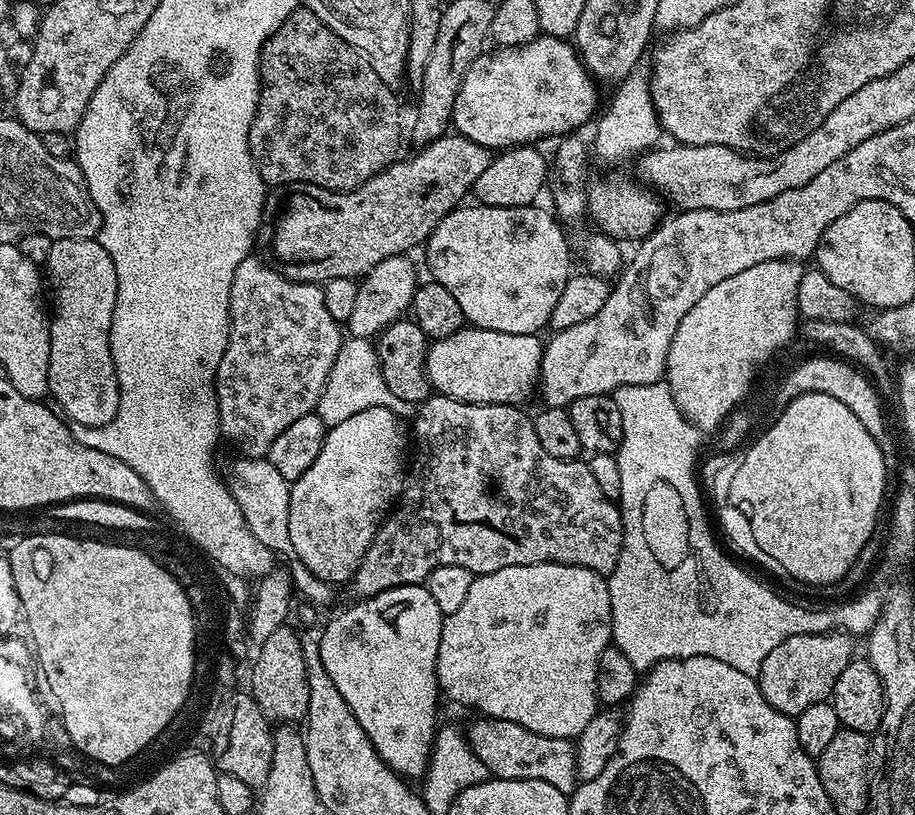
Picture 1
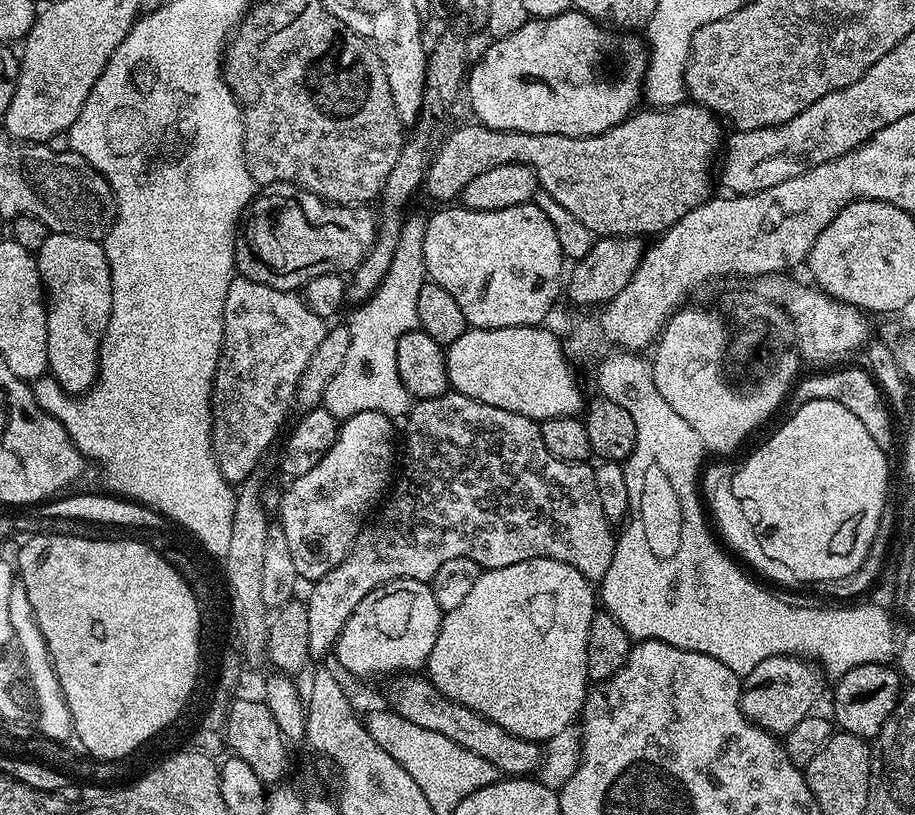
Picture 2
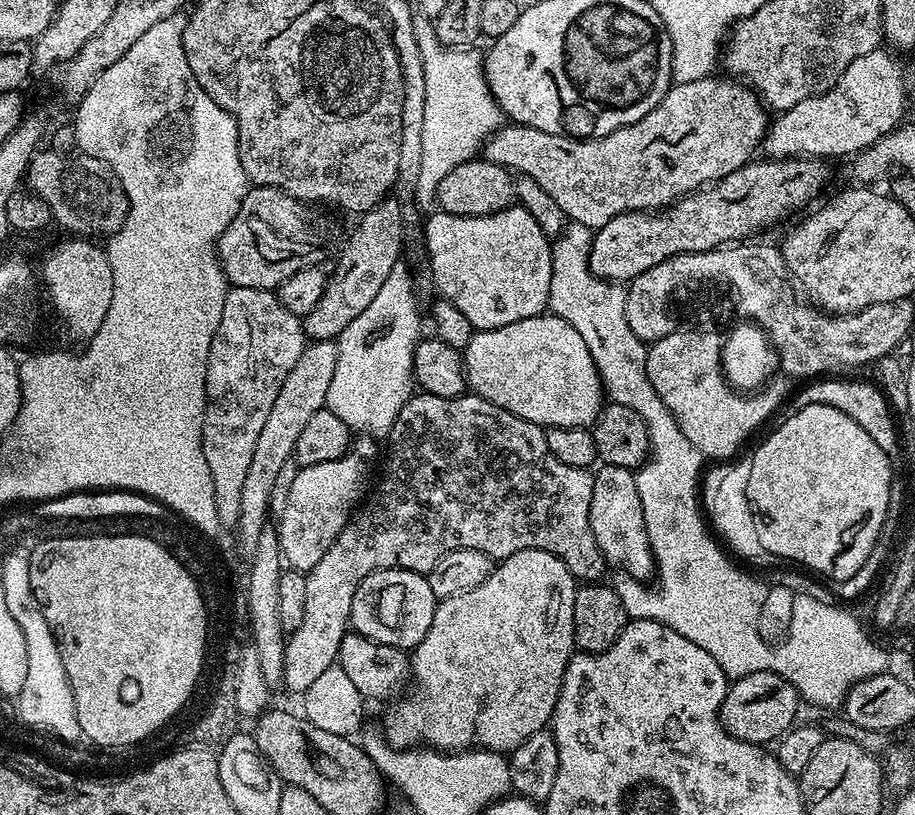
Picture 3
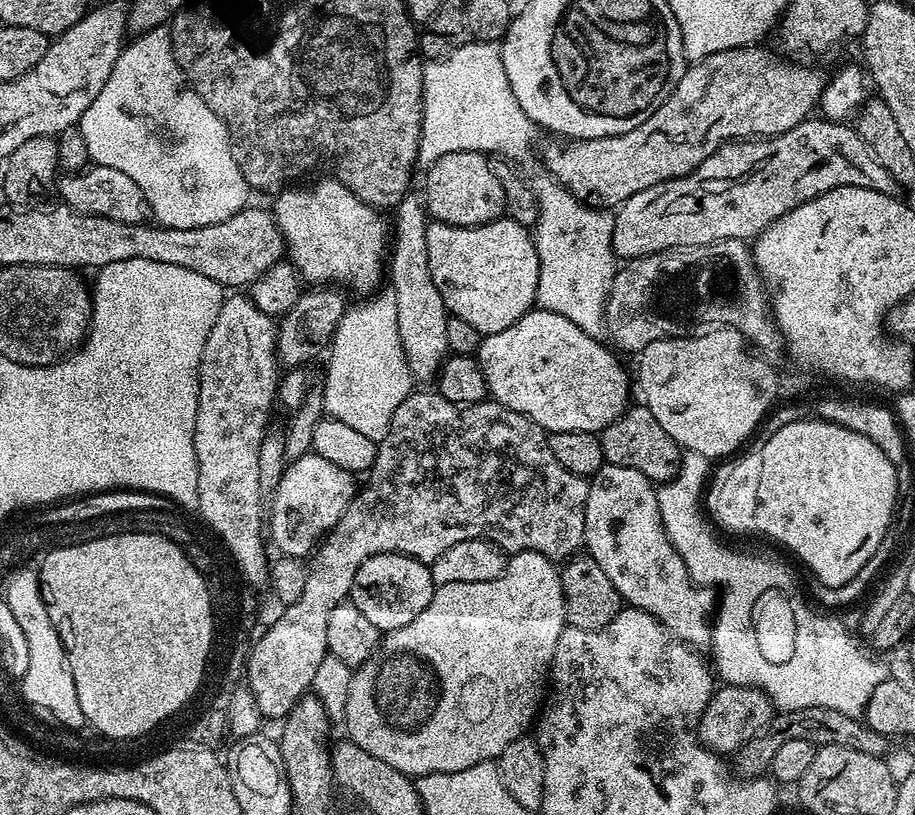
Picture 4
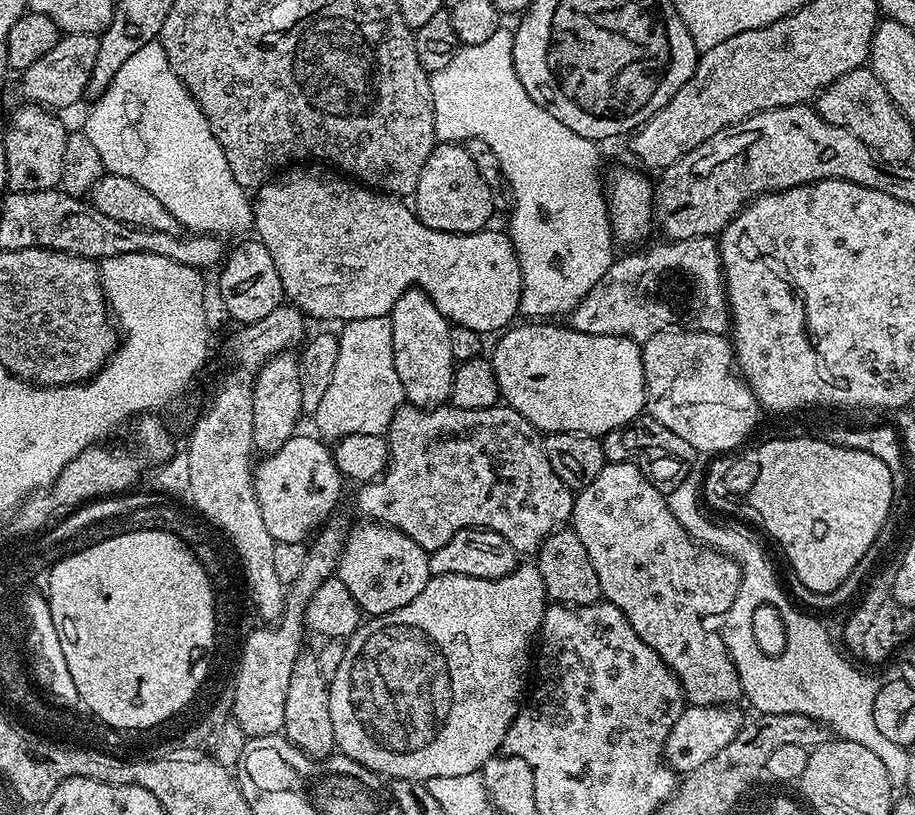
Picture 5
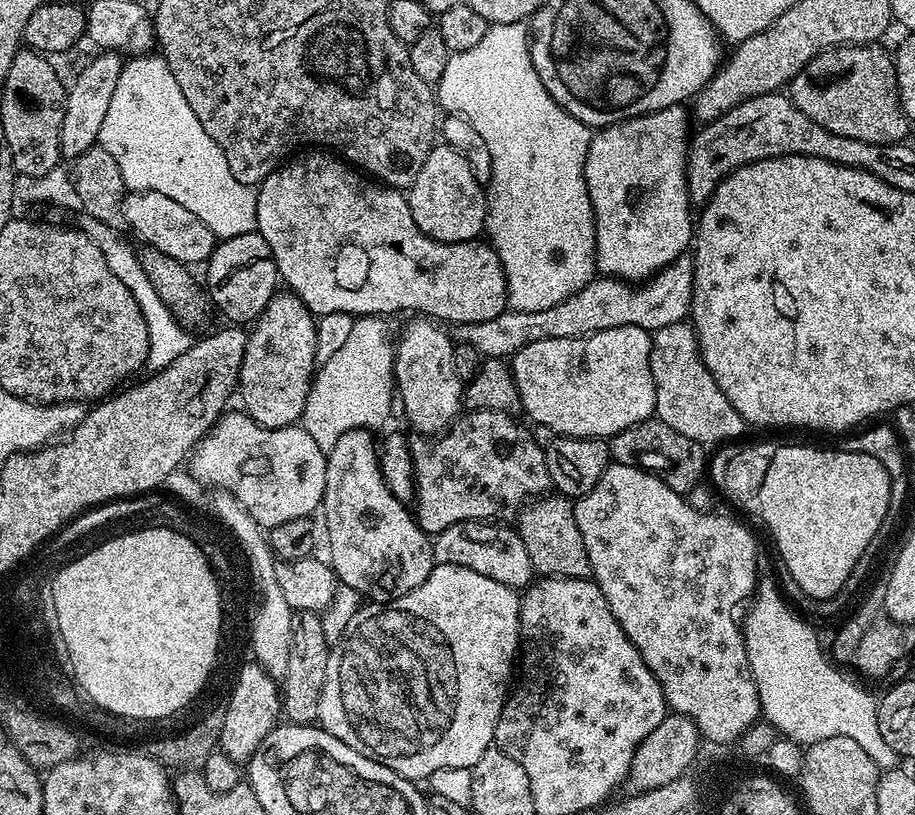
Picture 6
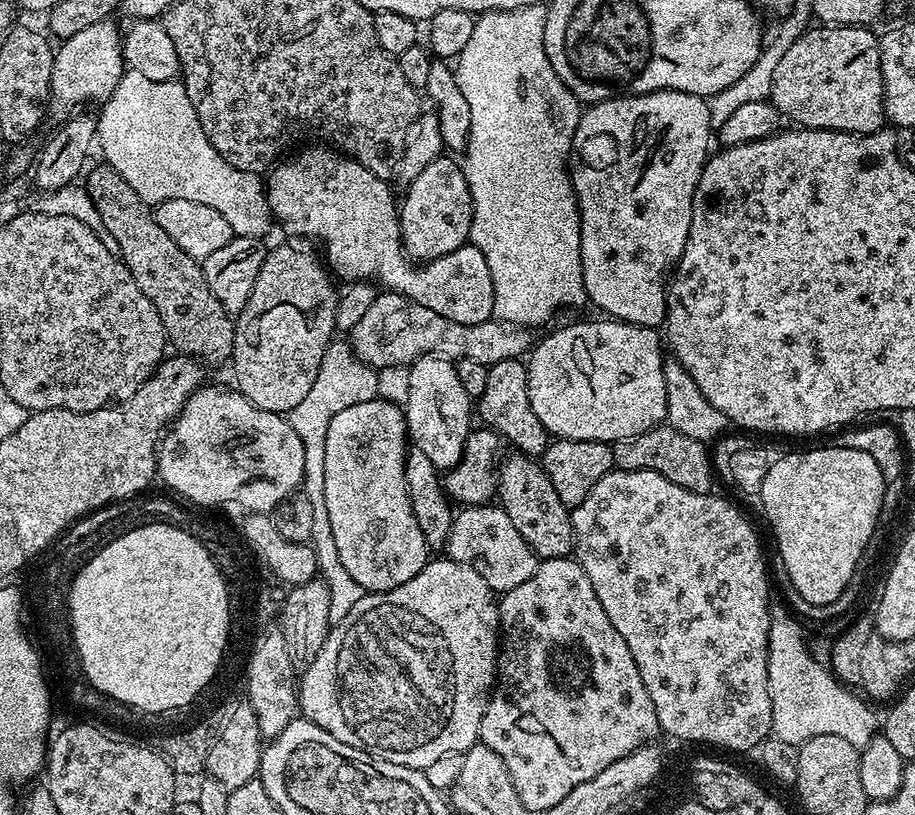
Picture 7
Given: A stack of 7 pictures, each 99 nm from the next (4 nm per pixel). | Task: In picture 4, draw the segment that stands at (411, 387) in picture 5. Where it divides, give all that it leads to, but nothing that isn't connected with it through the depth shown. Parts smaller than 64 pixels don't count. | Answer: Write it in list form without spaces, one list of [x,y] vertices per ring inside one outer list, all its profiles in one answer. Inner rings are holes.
[[[409,190],[402,198],[402,202],[394,209],[394,239],[390,244],[390,259],[386,264],[387,279],[392,279],[390,290],[394,294],[394,306],[398,306],[398,338],[402,338],[404,357],[408,363],[408,369],[412,371],[417,381],[431,381],[440,370],[449,355],[446,346],[446,322],[450,315],[447,306],[442,302],[442,294],[438,294],[438,286],[434,286],[434,278],[430,278],[430,264],[426,254],[426,230],[430,223],[424,207],[423,195]]]

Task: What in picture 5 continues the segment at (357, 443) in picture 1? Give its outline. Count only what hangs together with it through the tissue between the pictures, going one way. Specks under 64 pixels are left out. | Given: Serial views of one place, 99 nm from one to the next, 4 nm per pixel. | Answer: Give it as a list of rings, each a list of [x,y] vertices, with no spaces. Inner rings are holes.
[[[292,436],[276,452],[265,455],[264,461],[261,464],[259,461],[254,468],[252,481],[262,510],[262,522],[266,522],[266,530],[270,530],[272,539],[278,544],[307,541],[325,523],[323,520],[340,500],[342,475],[336,468],[329,445],[312,436]]]

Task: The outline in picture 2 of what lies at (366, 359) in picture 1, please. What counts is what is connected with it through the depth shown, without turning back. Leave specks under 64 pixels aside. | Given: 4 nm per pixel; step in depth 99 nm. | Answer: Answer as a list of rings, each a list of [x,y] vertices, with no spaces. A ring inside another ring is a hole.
[[[409,215],[398,234],[398,246],[394,249],[394,262],[386,270],[386,278],[376,295],[363,301],[360,308],[347,321],[350,346],[346,360],[338,374],[326,386],[322,406],[343,422],[349,416],[366,410],[381,412],[400,418],[410,407],[410,397],[402,378],[398,378],[398,338],[413,331],[418,325],[418,294],[428,280],[426,270],[426,226],[422,215]]]

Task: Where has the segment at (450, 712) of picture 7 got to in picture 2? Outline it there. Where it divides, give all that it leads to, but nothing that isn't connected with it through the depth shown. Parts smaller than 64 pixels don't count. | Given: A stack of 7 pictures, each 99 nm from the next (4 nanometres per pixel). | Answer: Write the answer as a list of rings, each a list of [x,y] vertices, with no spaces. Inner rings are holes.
[[[534,558],[526,562],[514,562],[514,566],[502,566],[481,571],[478,582],[470,589],[470,594],[454,610],[443,613],[438,630],[438,638],[434,642],[434,650],[430,650],[430,658],[426,665],[426,675],[433,686],[442,690],[446,698],[474,710],[485,716],[490,722],[502,726],[502,730],[510,730],[510,734],[518,734],[518,738],[526,738],[543,742],[554,738],[554,734],[562,734],[567,728],[577,723],[584,711],[584,699],[590,691],[590,681],[586,670],[586,646],[590,634],[590,622],[598,611],[598,592],[593,581],[587,580],[582,573],[574,570],[566,562],[558,562],[550,558]]]

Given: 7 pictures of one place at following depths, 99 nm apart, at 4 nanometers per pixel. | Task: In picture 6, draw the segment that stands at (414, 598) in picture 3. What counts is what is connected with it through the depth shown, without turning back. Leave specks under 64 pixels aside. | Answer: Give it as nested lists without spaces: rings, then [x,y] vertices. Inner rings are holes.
[[[355,428],[342,434],[342,438],[334,442],[334,450],[327,452],[322,528],[328,531],[328,552],[332,555],[330,563],[337,581],[358,590],[361,597],[369,601],[391,602],[422,586],[432,573],[432,540],[429,533],[420,529],[415,515],[401,500],[394,498],[388,483],[382,478],[378,444],[375,439],[372,441],[372,436],[367,428]]]

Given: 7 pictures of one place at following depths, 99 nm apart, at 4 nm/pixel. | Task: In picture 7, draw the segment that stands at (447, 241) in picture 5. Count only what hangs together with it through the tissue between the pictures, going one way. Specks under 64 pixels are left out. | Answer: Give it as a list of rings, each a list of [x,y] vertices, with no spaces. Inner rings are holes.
[[[304,146],[300,150],[297,156],[289,155],[281,159],[267,173],[268,208],[272,211],[275,223],[281,224],[292,236],[313,236],[320,240],[327,267],[341,281],[371,281],[388,268],[388,216],[395,217],[398,212],[398,200],[392,197],[388,189],[389,181],[385,177],[375,176],[366,170],[366,166],[335,147]],[[471,242],[463,244],[450,254],[442,254],[442,258],[434,258],[419,266],[404,262],[396,272],[394,288],[406,298],[422,306],[430,306],[434,314],[450,318],[450,322],[474,326],[478,322],[493,319],[494,282],[490,278],[490,266],[486,266],[482,250],[478,250]]]

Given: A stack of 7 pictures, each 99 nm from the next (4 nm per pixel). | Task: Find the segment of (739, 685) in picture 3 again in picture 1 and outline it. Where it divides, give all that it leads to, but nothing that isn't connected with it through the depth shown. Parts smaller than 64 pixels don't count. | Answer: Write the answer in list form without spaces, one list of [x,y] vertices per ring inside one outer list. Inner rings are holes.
[[[840,630],[798,634],[794,638],[786,638],[786,642],[778,642],[778,646],[774,646],[770,654],[766,654],[758,673],[762,698],[770,706],[774,706],[774,710],[793,718],[800,716],[802,710],[806,710],[806,706],[828,700],[834,690],[834,682],[838,682],[838,674],[842,674],[842,670],[846,670],[846,666],[854,658],[852,644],[854,644],[853,637]]]

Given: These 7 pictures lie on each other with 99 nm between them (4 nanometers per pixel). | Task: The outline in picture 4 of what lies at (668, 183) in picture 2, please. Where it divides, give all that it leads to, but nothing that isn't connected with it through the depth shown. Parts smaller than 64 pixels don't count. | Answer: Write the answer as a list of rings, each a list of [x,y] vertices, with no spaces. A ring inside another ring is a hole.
[[[749,46],[718,50],[718,54],[689,63],[666,102],[662,102],[662,106],[658,106],[658,110],[654,110],[642,126],[634,126],[634,130],[626,130],[626,134],[617,136],[564,142],[561,148],[556,144],[546,145],[544,164],[548,167],[547,175],[585,204],[612,210],[626,198],[638,194],[638,190],[646,190],[646,186],[658,186],[690,174],[723,144],[745,138],[767,138],[794,130],[794,126],[813,115],[824,93],[826,80],[818,73],[803,68],[800,65],[803,63],[783,59],[779,60],[774,53],[767,52],[764,46]]]

